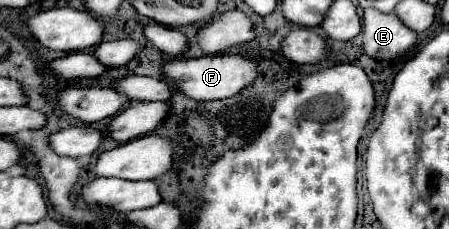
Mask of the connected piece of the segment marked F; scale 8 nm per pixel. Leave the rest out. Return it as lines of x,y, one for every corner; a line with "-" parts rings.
205,55
197,59
173,59
163,65
165,77
187,97
197,99
197,101
209,101
209,99
227,99
237,95
243,87
249,87
257,75
259,75
259,65
255,59
245,57
245,55

